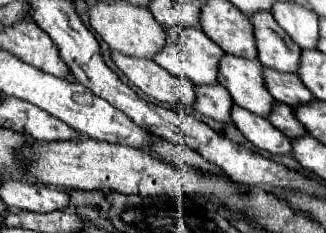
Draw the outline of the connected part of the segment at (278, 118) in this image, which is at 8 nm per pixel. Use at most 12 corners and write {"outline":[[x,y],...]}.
{"outline":[[275,104],[269,122],[291,140],[307,134],[287,104]]}

